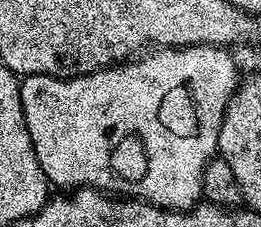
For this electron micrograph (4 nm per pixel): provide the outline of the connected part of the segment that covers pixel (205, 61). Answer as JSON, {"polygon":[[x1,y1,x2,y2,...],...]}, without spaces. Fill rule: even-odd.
{"polygon":[[183,45,180,49,156,47,145,52,139,59,129,59,123,63,109,65,107,69,83,73,80,77,65,79,63,77,25,76,20,81,22,111,26,115,26,127,30,131,30,143,34,143,34,155,38,155,38,163,44,174,48,176,49,182,55,188,57,185,60,188,57,190,60,191,75,191,81,187,99,189,109,195,119,195,124,199,147,201,149,205,169,211,187,211,193,208,201,200,204,192,202,175,209,161,217,156,218,131,222,127,228,101,235,93,238,84,236,61,228,53,231,52,219,45]]}

